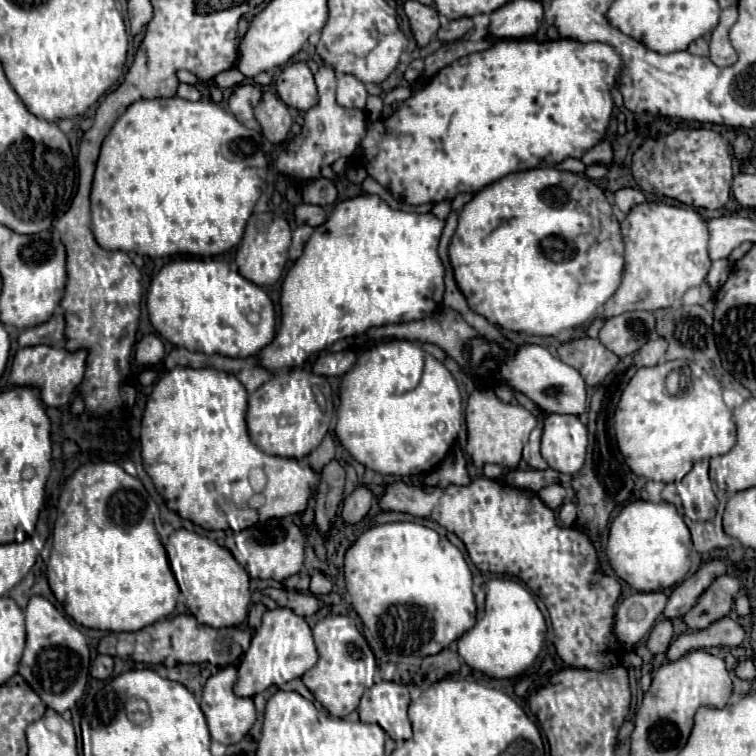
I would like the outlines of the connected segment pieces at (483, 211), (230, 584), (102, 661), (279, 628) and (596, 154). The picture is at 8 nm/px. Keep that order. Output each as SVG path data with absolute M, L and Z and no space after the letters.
M534 168L518 174L508 174L502 180L480 190L460 212L458 228L450 240L448 256L450 256L456 284L474 312L482 314L494 326L498 324L502 330L538 334L538 336L552 336L566 328L578 328L580 324L594 318L598 306L602 306L618 290L622 268L624 268L624 244L620 236L620 226L612 214L612 204L606 200L606 194L586 174L574 174L558 168Z
M184 528L172 532L170 542L174 544L184 568L184 584L200 604L196 612L198 622L208 624L212 628L244 624L250 606L250 578L248 572L234 560L234 556L226 548L218 546L214 540L200 536L196 532L188 532Z
M98 654L98 656L94 658L92 666L90 666L90 674L92 674L94 678L98 678L98 680L108 678L108 676L112 674L112 670L114 670L112 656L102 656L102 654Z
M274 608L262 616L260 630L252 636L252 644L238 666L238 682L234 694L252 698L270 686L282 686L294 678L300 678L318 660L316 646L312 642L310 626L302 616L296 616L288 608Z
M602 140L600 144L596 144L592 150L586 152L586 156L582 158L582 162L586 166L590 164L608 164L612 160L612 146L608 140Z

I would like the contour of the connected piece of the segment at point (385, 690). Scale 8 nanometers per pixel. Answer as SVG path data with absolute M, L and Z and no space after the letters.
M380 680L364 692L358 706L362 722L378 724L394 740L404 742L412 736L410 720L406 716L410 704L410 692L404 684Z

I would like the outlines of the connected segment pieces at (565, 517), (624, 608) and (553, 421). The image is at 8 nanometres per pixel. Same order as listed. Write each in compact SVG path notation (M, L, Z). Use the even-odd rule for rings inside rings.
M568 502L560 508L560 522L562 522L562 526L572 526L574 520L576 520L576 506L572 502Z
M636 592L618 602L614 634L626 650L634 650L652 630L656 618L662 616L666 600L668 596L664 592Z
M550 414L544 420L542 456L550 468L576 474L585 462L587 446L587 428L576 416Z

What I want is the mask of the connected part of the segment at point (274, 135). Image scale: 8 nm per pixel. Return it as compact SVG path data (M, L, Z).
M264 92L260 104L254 110L254 118L264 130L264 136L272 144L282 144L292 128L292 116L284 102L274 92Z

